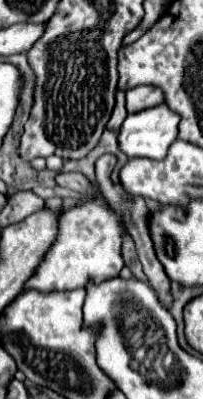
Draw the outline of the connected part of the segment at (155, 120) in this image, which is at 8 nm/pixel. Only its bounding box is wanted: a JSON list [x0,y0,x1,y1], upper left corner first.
[117,104,179,160]

